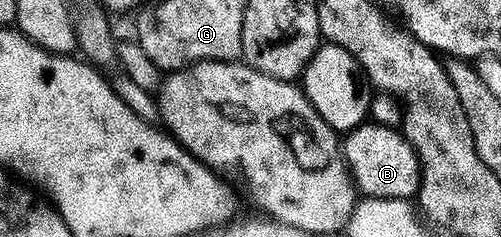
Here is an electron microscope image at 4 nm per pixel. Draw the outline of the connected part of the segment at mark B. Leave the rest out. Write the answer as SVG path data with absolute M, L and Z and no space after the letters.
M370 121L346 132L341 143L343 160L351 172L360 196L368 199L410 200L419 193L419 158L403 136L402 130L394 127L378 127Z

